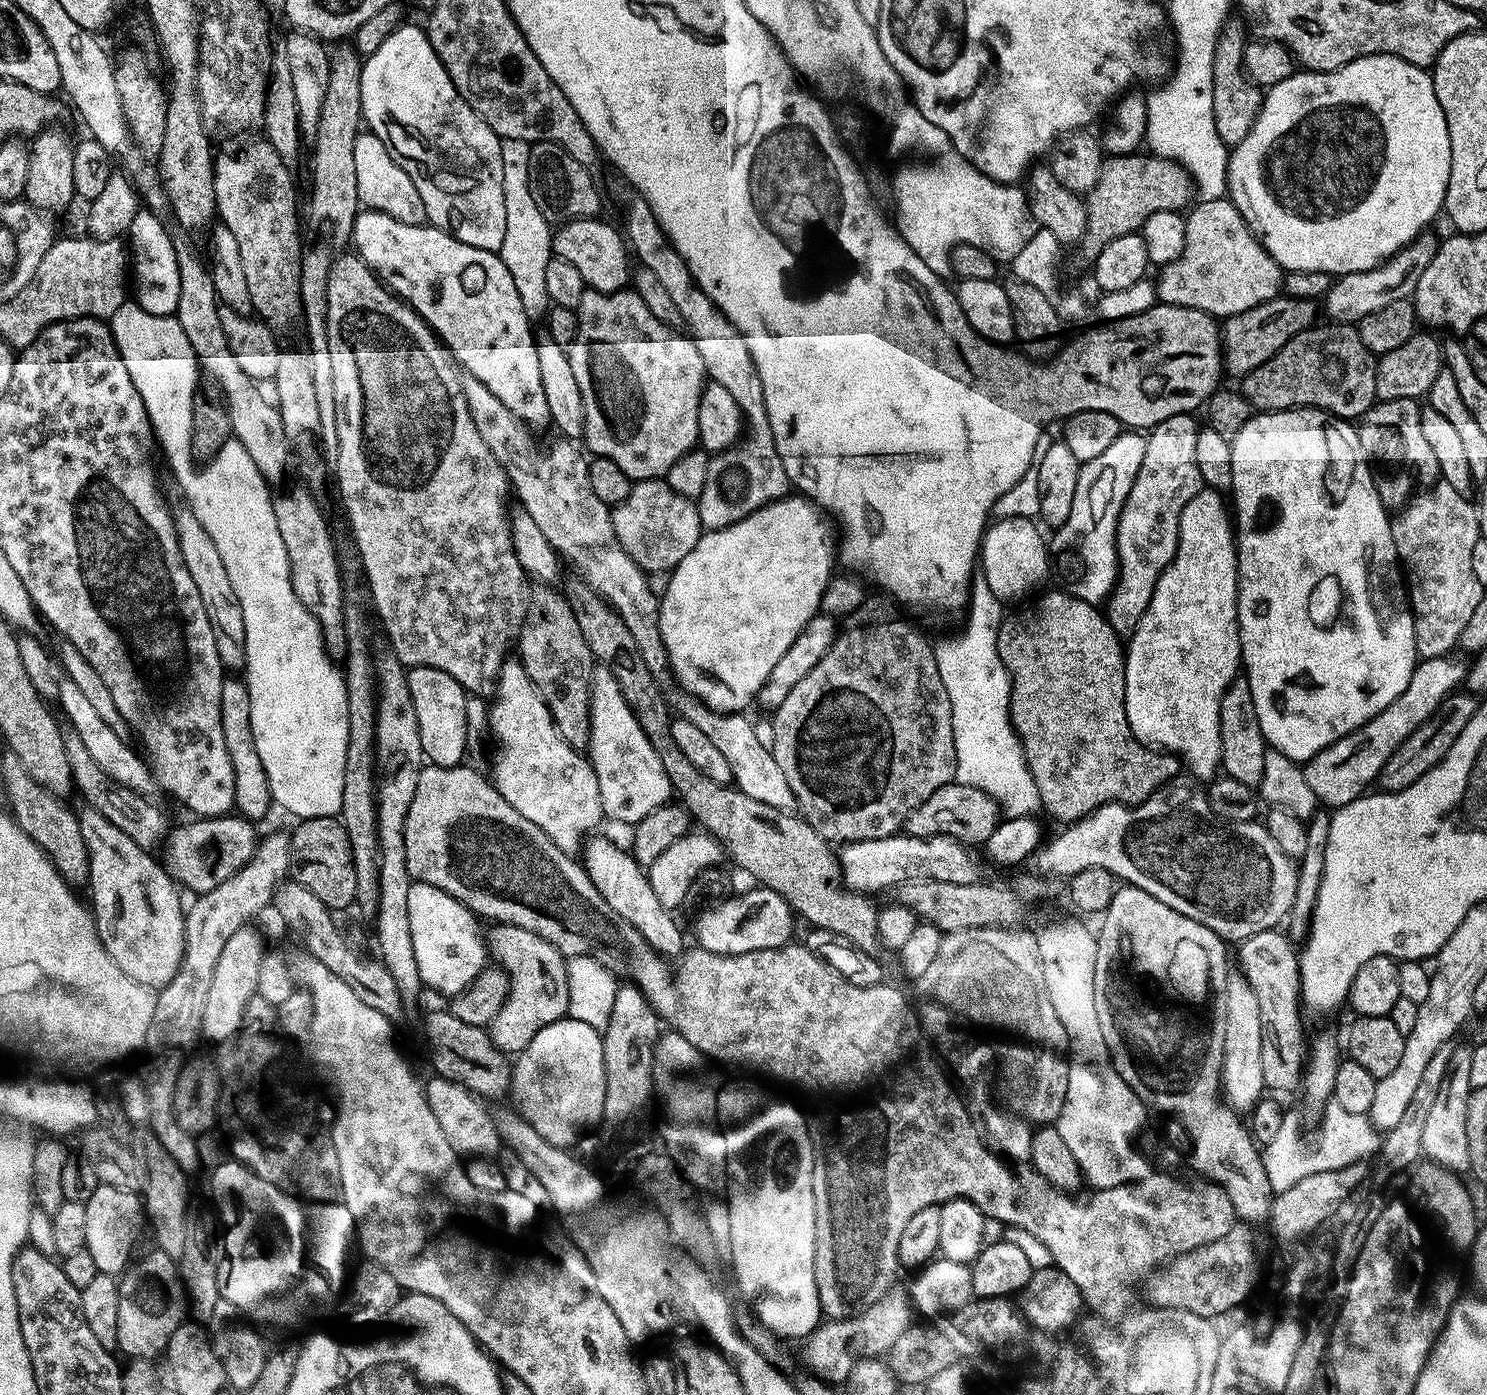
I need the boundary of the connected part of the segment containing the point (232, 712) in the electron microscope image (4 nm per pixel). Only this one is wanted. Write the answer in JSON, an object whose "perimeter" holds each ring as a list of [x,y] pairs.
{"perimeter":[[[225,679],[222,690],[222,735],[226,741],[226,754],[230,754],[230,766],[234,767],[234,808],[243,818],[259,822],[273,807],[270,786],[266,782],[266,770],[262,770],[262,758],[254,746],[254,734],[250,726],[250,694],[243,679]]]}

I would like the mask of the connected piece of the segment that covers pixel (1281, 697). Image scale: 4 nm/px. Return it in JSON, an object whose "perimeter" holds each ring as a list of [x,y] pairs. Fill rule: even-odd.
{"perimeter":[[[1291,408],[1289,412],[1283,414],[1254,414],[1250,418],[1250,422],[1246,422],[1246,426],[1242,426],[1242,430],[1238,430],[1236,439],[1231,441],[1231,445],[1232,487],[1230,489],[1230,500],[1232,496],[1233,501],[1231,500],[1231,503],[1234,505],[1234,524],[1238,529],[1238,535],[1236,537],[1236,621],[1240,627],[1242,674],[1250,682],[1250,694],[1254,694],[1254,710],[1258,713],[1258,726],[1262,726],[1264,743],[1268,745],[1271,751],[1286,754],[1286,758],[1297,762],[1307,762],[1313,760],[1326,746],[1338,742],[1342,736],[1350,734],[1357,728],[1361,728],[1366,722],[1370,722],[1370,718],[1374,718],[1379,712],[1386,710],[1386,706],[1390,706],[1390,702],[1394,702],[1398,698],[1398,694],[1402,694],[1402,690],[1406,690],[1408,679],[1412,676],[1412,671],[1418,663],[1416,639],[1414,638],[1414,618],[1412,617],[1410,601],[1406,591],[1406,580],[1402,575],[1401,565],[1398,563],[1394,538],[1392,537],[1392,522],[1389,511],[1378,498],[1378,490],[1372,487],[1371,467],[1369,467],[1364,459],[1364,451],[1358,439],[1357,429],[1353,427],[1349,421],[1342,420],[1339,416],[1331,416],[1329,412],[1322,412],[1319,408]],[[1267,496],[1269,502],[1276,507],[1276,521],[1274,521],[1269,528],[1256,528],[1256,519],[1259,518],[1260,511],[1264,508],[1264,499],[1266,499]]]}

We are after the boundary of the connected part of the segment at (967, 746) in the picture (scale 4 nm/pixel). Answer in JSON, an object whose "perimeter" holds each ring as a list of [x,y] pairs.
{"perimeter":[[[976,578],[972,582],[967,612],[960,637],[952,636],[935,645],[938,674],[942,674],[942,686],[950,694],[954,718],[955,783],[974,786],[990,794],[1005,817],[1031,816],[1041,811],[1040,795],[1018,734],[1012,729],[1012,680],[1006,666],[1002,666],[1002,658],[998,658],[998,630],[1006,608],[984,579]]]}

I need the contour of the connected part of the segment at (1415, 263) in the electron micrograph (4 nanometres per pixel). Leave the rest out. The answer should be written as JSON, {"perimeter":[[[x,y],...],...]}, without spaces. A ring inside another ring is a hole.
{"perimeter":[[[1425,230],[1416,239],[1400,248],[1389,260],[1365,272],[1345,272],[1337,275],[1332,282],[1332,289],[1322,298],[1322,312],[1329,321],[1338,324],[1359,325],[1366,314],[1374,314],[1374,310],[1382,310],[1382,306],[1390,306],[1390,302],[1407,300],[1418,286],[1418,278],[1426,271],[1426,266],[1434,262],[1434,254],[1440,248],[1440,240]]]}

